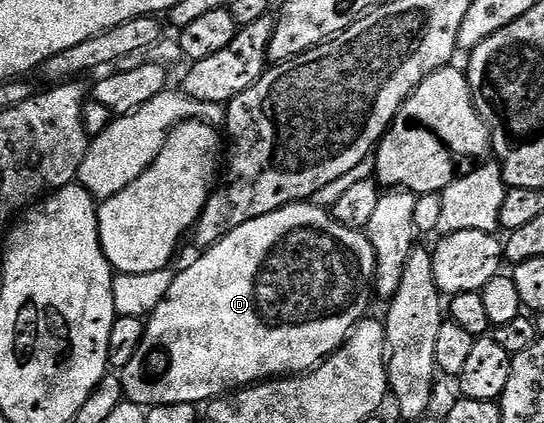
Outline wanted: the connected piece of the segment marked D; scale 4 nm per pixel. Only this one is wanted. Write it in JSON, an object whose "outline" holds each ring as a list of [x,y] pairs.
{"outline":[[[303,202],[301,204],[289,204],[280,210],[272,210],[272,214],[264,214],[260,218],[252,218],[252,222],[244,222],[244,226],[236,226],[236,230],[232,230],[224,238],[220,238],[220,242],[216,242],[212,247],[205,249],[182,273],[174,276],[172,286],[168,290],[168,294],[160,302],[160,306],[156,306],[156,310],[151,312],[145,321],[146,329],[144,330],[144,338],[140,342],[140,350],[136,350],[136,354],[132,357],[132,362],[128,362],[128,366],[121,369],[122,391],[125,399],[132,404],[141,404],[143,406],[153,406],[156,404],[193,404],[195,406],[205,405],[214,399],[215,396],[224,396],[227,392],[237,392],[239,388],[247,388],[250,384],[261,384],[264,380],[273,380],[284,376],[297,376],[303,372],[310,372],[315,366],[321,364],[330,355],[340,347],[350,336],[351,330],[362,320],[367,319],[370,308],[370,295],[375,295],[374,275],[377,270],[377,256],[374,253],[372,242],[369,240],[365,231],[357,228],[349,228],[344,226],[335,218],[333,211],[316,206],[312,202]]]}

